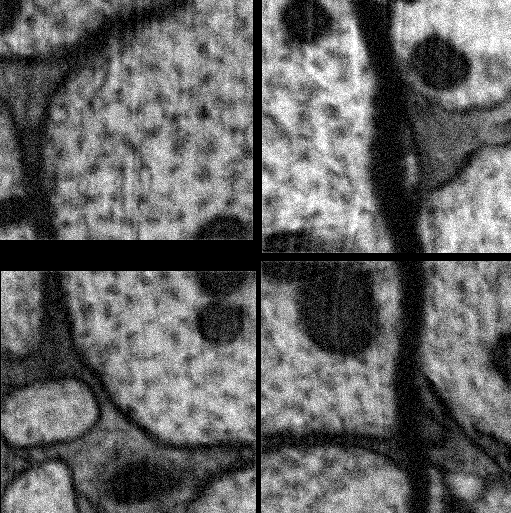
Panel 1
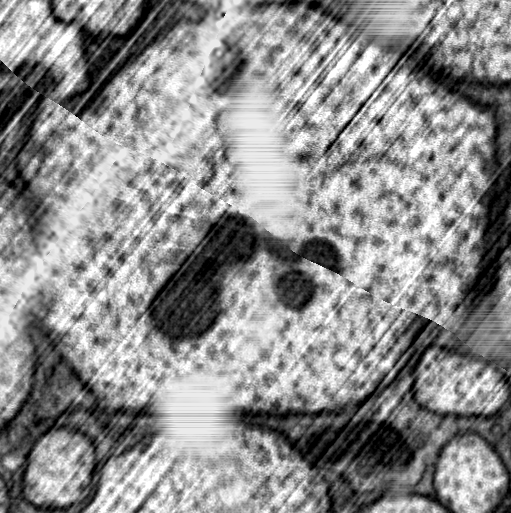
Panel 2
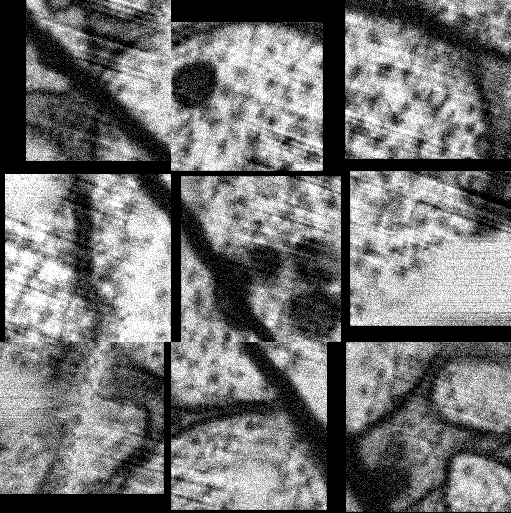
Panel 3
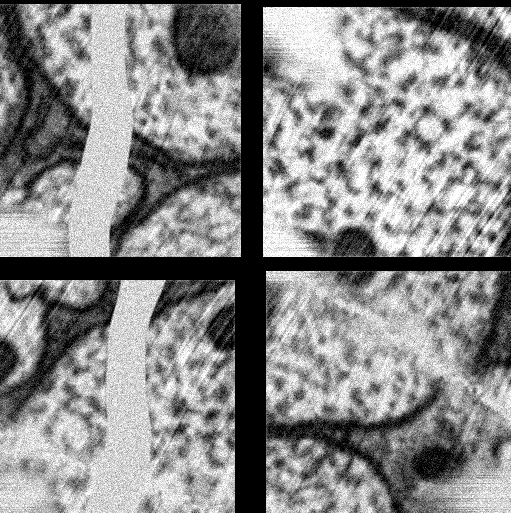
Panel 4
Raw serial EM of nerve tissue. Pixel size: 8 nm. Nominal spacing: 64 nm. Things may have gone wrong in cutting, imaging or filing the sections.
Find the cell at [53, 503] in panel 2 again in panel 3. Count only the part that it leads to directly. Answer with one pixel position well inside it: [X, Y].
[106, 433]

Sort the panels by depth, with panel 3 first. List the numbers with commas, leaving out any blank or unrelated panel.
3, 4, 1, 2

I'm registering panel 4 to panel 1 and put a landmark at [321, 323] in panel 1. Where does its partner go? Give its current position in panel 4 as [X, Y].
[219, 45]

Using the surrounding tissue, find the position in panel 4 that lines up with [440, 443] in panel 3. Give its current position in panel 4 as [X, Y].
[486, 429]

